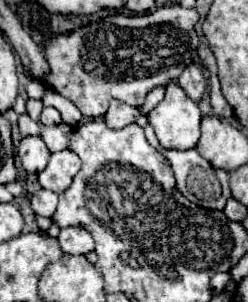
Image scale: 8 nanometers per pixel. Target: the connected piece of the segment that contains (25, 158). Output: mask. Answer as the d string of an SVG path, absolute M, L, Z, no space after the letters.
M27 135L19 145L19 159L27 173L39 173L49 161L49 149L41 135Z

